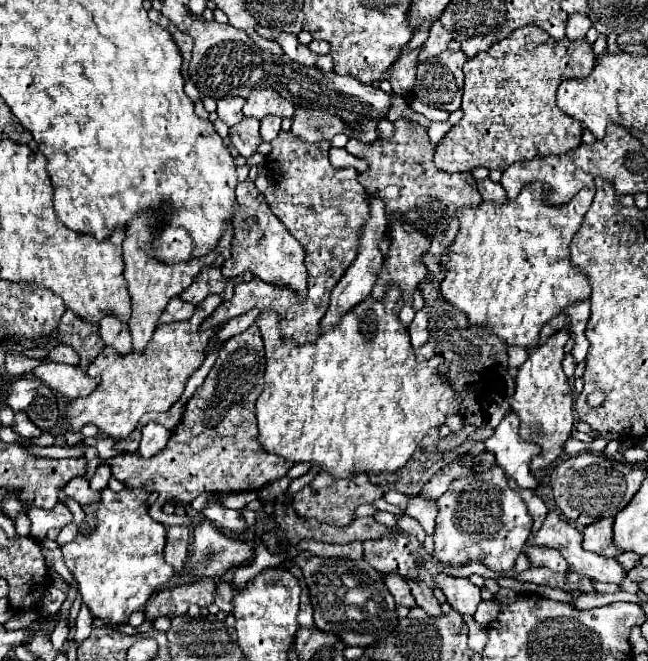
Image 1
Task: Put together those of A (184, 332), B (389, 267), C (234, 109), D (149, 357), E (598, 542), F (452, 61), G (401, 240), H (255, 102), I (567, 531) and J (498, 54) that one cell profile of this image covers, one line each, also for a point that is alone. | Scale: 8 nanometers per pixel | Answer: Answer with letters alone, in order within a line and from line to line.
A D
B G
C
E
F
H
I
J

